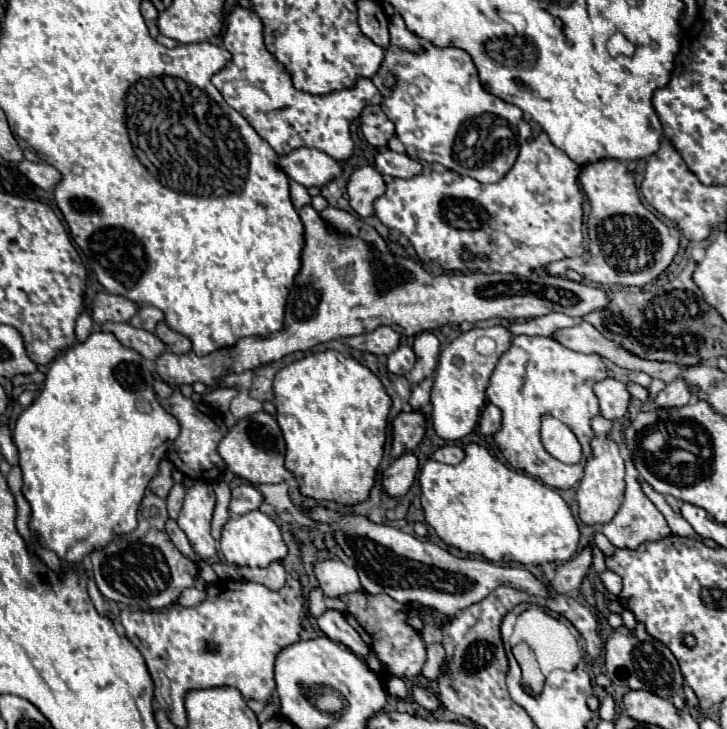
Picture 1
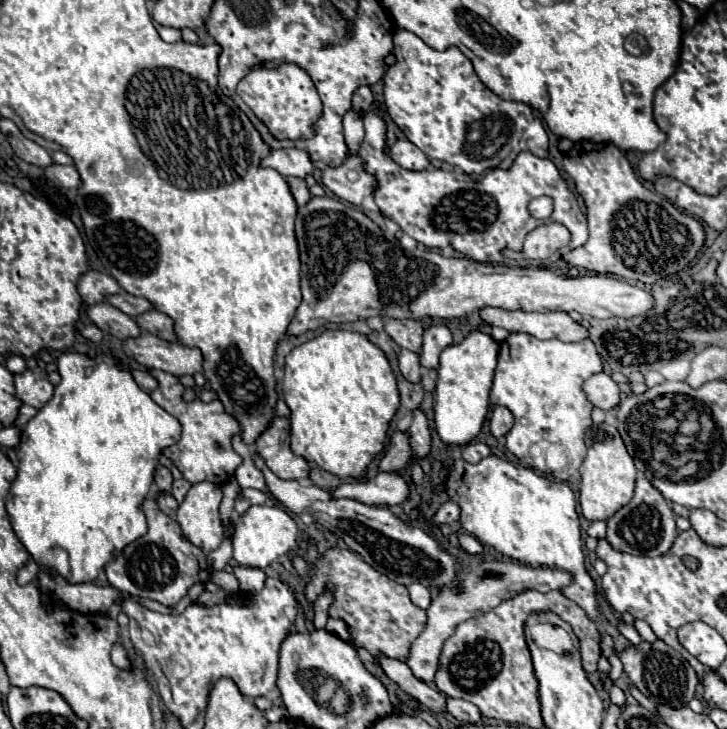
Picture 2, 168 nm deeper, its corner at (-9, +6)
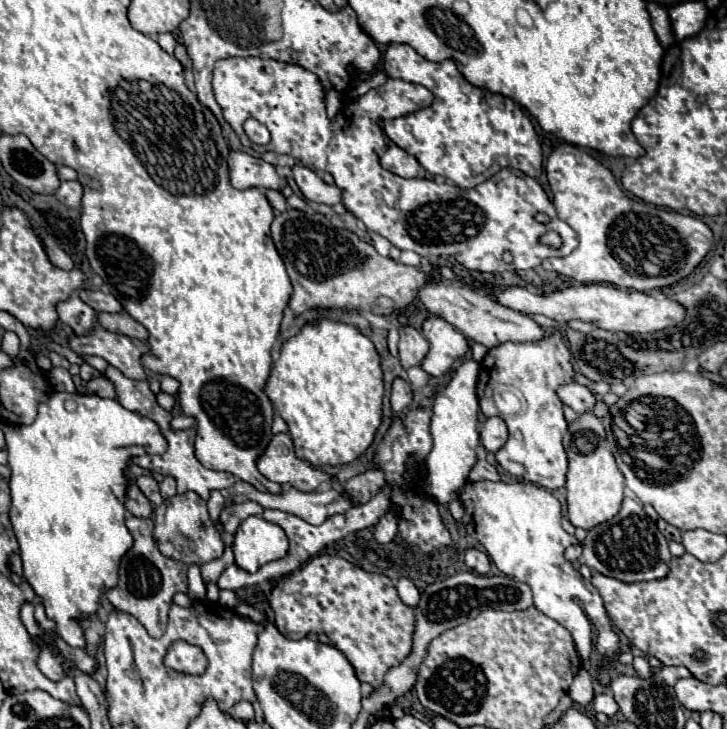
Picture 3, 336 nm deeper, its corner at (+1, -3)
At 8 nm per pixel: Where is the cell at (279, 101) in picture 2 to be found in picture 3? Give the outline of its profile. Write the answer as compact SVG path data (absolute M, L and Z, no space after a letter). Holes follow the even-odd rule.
M233 57L221 59L221 61L215 63L213 93L215 93L217 103L223 109L225 121L233 127L233 131L237 133L241 143L245 147L251 147L251 149L259 151L259 153L263 153L263 151L285 153L285 155L291 155L297 163L301 163L305 167L311 167L313 171L331 173L333 179L335 179L335 185L343 191L343 205L347 207L347 211L351 211L357 219L361 219L369 231L387 237L391 245L395 245L399 249L415 251L421 257L451 255L465 269L485 271L485 273L501 273L501 271L507 271L507 269L513 269L513 271L533 269L533 267L541 265L543 259L565 257L577 247L577 233L557 217L557 211L555 211L553 203L549 201L549 197L545 195L545 191L541 189L541 185L533 177L529 177L521 171L501 169L495 177L491 177L489 181L485 181L477 187L461 189L461 187L449 185L449 183L439 185L439 183L429 181L429 179L403 179L403 177L393 175L391 171L387 171L379 165L379 157L375 153L373 143L385 143L381 123L385 119L411 115L411 113L419 111L421 107L429 107L429 103L433 103L433 93L427 87L415 85L415 83L405 83L401 79L387 79L387 83L383 87L371 89L367 95L355 97L355 101L353 99L343 99L341 109L339 109L339 113L333 121L327 117L325 89L323 89L321 81L317 79L315 73L299 71L299 87L275 87L273 91L275 91L275 95L273 95L275 107L251 107L249 101L247 101L247 105L243 105L241 103L241 87L233 87ZM247 117L257 119L259 123L263 123L269 129L269 133L271 133L269 145L253 145L245 137L243 121ZM539 211L547 213L551 217L549 225L539 225L535 221L535 213L539 213ZM547 231L555 231L565 241L565 249L545 249L545 245L541 243L541 237ZM503 251L513 253L513 265L503 263L503 259L501 259Z

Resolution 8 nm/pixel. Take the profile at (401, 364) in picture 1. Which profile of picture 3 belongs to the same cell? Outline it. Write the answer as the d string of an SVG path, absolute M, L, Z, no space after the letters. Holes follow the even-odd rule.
M395 379L393 381L393 391L391 391L391 409L393 409L393 413L405 411L411 405L411 399L413 399L413 391L411 391L409 383L403 381L403 379Z

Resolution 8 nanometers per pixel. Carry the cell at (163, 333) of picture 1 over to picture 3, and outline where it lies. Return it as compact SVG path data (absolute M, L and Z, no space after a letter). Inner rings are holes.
M121 311L117 315L113 313L97 313L97 321L103 325L103 329L111 331L111 333L121 333L121 335L127 335L131 339L141 339L141 341L147 341L147 329L137 323L135 319L131 319L129 313Z

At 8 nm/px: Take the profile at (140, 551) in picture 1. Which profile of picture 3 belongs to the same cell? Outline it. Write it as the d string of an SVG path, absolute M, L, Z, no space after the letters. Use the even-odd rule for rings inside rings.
M133 515L125 517L125 525L133 535L135 543L121 559L119 567L119 585L107 591L107 599L113 603L115 609L133 615L155 639L165 633L169 605L173 595L179 591L187 591L187 565L175 559L161 555L157 543L153 539L153 519L139 519Z

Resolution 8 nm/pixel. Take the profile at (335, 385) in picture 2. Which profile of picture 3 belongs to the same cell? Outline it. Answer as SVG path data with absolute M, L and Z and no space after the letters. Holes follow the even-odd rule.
M321 319L287 339L263 391L289 425L295 453L313 467L355 461L373 443L381 423L383 373L379 353L369 337L343 321Z

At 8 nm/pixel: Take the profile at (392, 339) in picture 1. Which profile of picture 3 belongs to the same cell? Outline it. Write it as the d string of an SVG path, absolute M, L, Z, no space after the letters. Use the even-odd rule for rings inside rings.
M411 325L399 327L399 361L403 365L403 369L421 365L421 361L425 359L427 351L429 351L429 343L427 339Z

